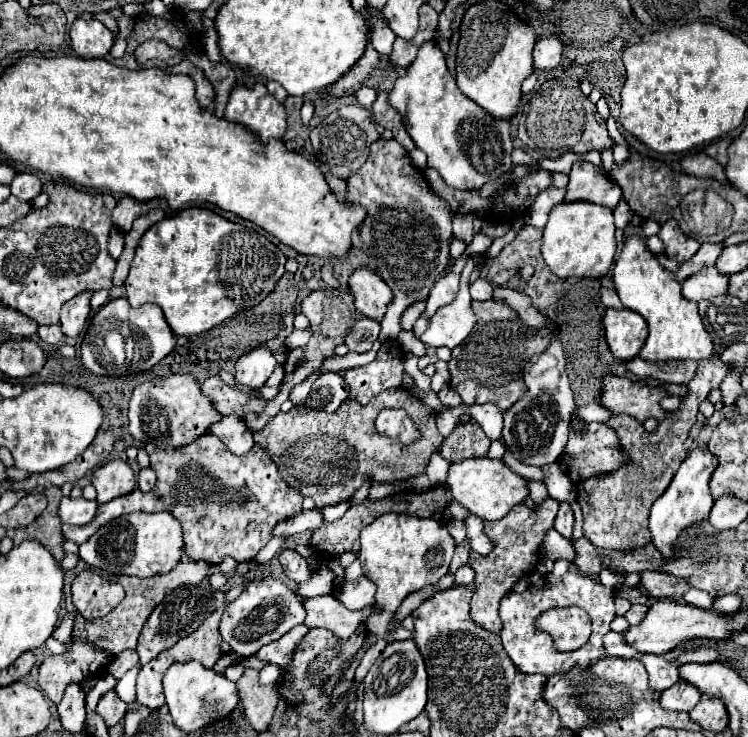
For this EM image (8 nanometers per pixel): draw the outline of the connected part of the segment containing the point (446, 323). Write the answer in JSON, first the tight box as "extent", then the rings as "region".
{"extent":[422,256,476,348],"region":[[[470,256],[470,260],[466,262],[464,270],[462,270],[462,284],[460,284],[460,292],[456,296],[454,302],[450,302],[448,306],[442,306],[428,324],[428,330],[422,334],[422,342],[426,346],[446,346],[446,348],[456,348],[456,344],[464,342],[474,326],[476,326],[476,316],[472,312],[472,298],[470,298],[470,290],[468,290],[468,278],[474,270],[474,260]]]}

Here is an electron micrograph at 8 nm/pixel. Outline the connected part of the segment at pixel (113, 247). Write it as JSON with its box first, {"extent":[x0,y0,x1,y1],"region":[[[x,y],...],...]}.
{"extent":[108,228,124,260],"region":[[[112,228],[110,240],[108,240],[108,252],[114,260],[122,254],[122,246],[124,246],[124,232],[118,230],[118,228]]]}

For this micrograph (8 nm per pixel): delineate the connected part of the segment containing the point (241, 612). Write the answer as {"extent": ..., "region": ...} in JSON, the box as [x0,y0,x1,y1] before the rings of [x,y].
{"extent":[220,578,304,656],"region":[[[264,578],[264,580],[252,580],[242,594],[224,610],[220,620],[220,634],[222,640],[230,644],[234,652],[240,652],[242,656],[252,656],[262,646],[280,640],[286,632],[290,632],[294,626],[304,622],[304,604],[300,602],[300,596],[290,590],[282,580],[276,578]]]}

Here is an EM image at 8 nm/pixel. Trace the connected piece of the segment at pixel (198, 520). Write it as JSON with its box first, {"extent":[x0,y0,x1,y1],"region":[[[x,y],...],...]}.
{"extent":[62,434,304,566],"region":[[[206,434],[206,436],[200,436],[198,440],[194,440],[192,444],[188,444],[184,448],[178,448],[178,450],[162,450],[162,448],[156,448],[154,444],[148,444],[146,450],[148,450],[148,456],[150,456],[150,464],[152,464],[152,468],[158,476],[154,492],[144,494],[140,490],[134,490],[126,496],[114,498],[108,504],[100,504],[98,514],[96,514],[92,524],[78,526],[78,528],[72,528],[72,526],[66,528],[62,524],[64,538],[68,538],[76,544],[82,544],[84,540],[88,540],[92,536],[92,532],[96,532],[100,526],[104,526],[106,522],[110,522],[110,520],[114,520],[122,514],[164,512],[166,510],[174,518],[178,518],[182,528],[184,528],[184,544],[186,544],[184,552],[186,552],[186,556],[190,556],[192,560],[204,560],[204,562],[216,566],[216,564],[222,562],[224,556],[232,556],[238,562],[248,562],[260,548],[264,548],[270,542],[272,528],[280,520],[290,518],[292,510],[302,510],[304,496],[282,480],[274,460],[272,460],[272,456],[266,448],[254,446],[248,454],[234,456],[216,436]]]}

